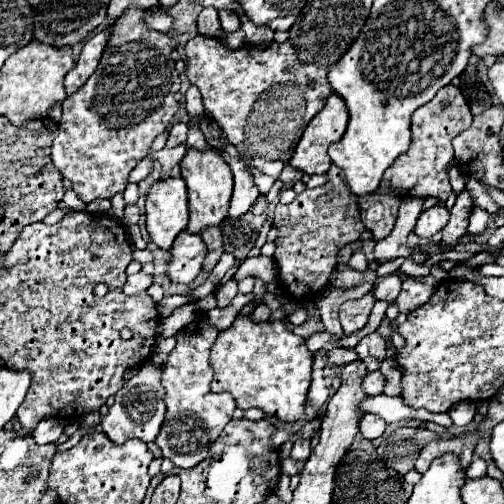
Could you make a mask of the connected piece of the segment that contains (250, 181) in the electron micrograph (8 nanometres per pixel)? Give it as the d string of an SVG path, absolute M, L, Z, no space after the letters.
M222 152L226 164L232 168L234 172L234 194L232 194L232 202L230 202L230 212L228 218L236 220L242 214L246 214L250 210L250 206L254 204L254 200L260 196L252 174L248 172L248 168L242 164L240 158L230 156L228 152Z

